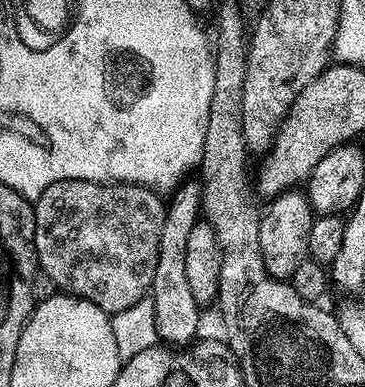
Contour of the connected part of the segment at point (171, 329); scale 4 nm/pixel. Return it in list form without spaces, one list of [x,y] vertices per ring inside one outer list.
[[[192,179],[180,185],[169,198],[166,205],[164,227],[160,227],[160,251],[156,259],[156,275],[152,275],[152,283],[148,294],[155,307],[156,331],[159,338],[163,342],[178,347],[199,336],[197,333],[200,306],[196,303],[196,299],[192,299],[192,290],[188,288],[184,250],[188,243],[188,234],[200,220],[201,211],[202,186],[197,180]]]

